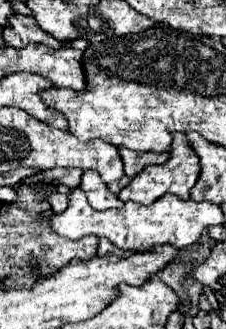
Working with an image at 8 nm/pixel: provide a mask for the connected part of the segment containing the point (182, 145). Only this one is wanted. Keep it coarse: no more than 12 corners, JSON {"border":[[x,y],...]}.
{"border":[[173,134],[171,158],[147,166],[119,192],[123,202],[153,204],[171,192],[189,200],[199,156]]}

